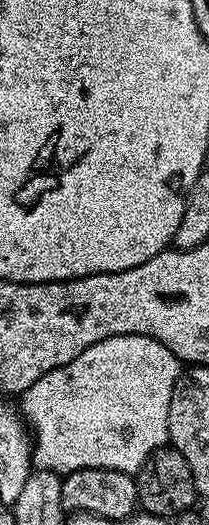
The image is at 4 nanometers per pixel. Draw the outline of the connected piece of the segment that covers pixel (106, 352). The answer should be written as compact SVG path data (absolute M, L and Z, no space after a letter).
M126 334L125 336L113 336L85 348L77 360L69 360L61 368L53 368L53 372L45 372L37 384L33 384L21 396L21 413L29 423L30 433L33 435L33 462L40 470L53 470L60 476L66 476L72 470L81 468L105 468L106 470L116 470L126 474L138 475L139 469L149 460L153 451L159 450L169 442L169 404L173 400L173 388L179 383L181 373L181 363L177 355L172 350L165 348L156 338L146 338L140 334Z

